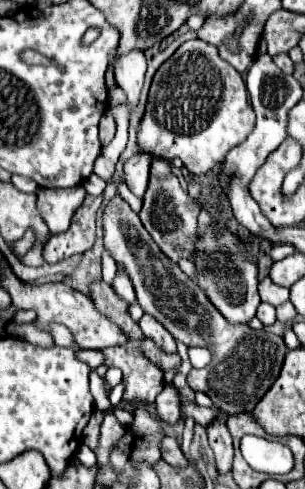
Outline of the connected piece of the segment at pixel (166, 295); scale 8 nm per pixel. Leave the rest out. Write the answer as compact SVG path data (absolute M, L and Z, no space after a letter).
M115 196L103 210L103 236L105 248L125 266L141 308L157 318L175 340L189 348L199 346L211 352L209 366L191 370L187 384L195 392L199 390L207 394L213 400L213 406L225 414L249 414L279 376L287 354L283 338L265 330L253 330L247 324L229 324L209 302L197 282L191 280L177 264L169 262L165 254L161 254L161 248L153 242L153 238L149 238L149 232L143 228L139 216L121 196Z

